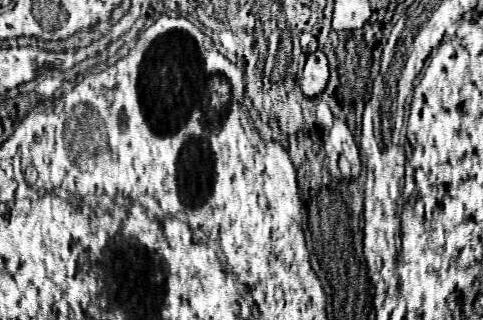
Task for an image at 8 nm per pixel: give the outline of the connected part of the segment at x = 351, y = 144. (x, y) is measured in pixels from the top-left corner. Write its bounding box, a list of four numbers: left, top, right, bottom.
[325,119,361,179]

